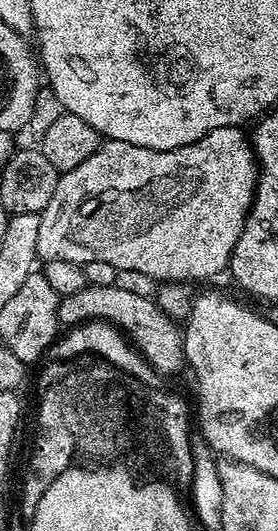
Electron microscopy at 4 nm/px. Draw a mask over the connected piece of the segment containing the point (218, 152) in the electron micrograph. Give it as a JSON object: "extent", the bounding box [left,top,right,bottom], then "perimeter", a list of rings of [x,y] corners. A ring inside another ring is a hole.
{"extent":[38,127,258,281],"perimeter":[[[223,127],[222,129],[214,129],[213,131],[207,131],[204,136],[198,141],[194,141],[190,145],[182,145],[180,147],[180,153],[176,153],[174,149],[174,155],[167,155],[166,152],[160,151],[156,155],[148,155],[146,148],[144,147],[144,153],[142,153],[142,159],[140,159],[140,147],[138,145],[130,145],[126,141],[114,141],[109,139],[101,142],[100,148],[90,157],[86,157],[86,161],[82,161],[82,165],[78,165],[78,169],[70,169],[69,171],[61,174],[58,185],[54,189],[54,197],[50,197],[50,205],[46,205],[46,209],[39,214],[40,224],[38,225],[38,256],[41,260],[47,261],[50,259],[58,259],[60,261],[70,261],[71,263],[85,264],[89,259],[101,259],[102,261],[110,261],[110,265],[114,265],[117,271],[134,269],[135,272],[146,273],[146,277],[155,279],[157,281],[189,281],[188,279],[212,279],[215,275],[225,274],[228,271],[228,262],[232,256],[232,250],[234,245],[238,241],[238,237],[242,233],[242,224],[244,218],[248,215],[249,209],[252,207],[252,198],[256,195],[256,176],[258,174],[258,164],[256,161],[256,152],[252,149],[249,136],[243,135],[243,130],[240,127]],[[146,159],[152,159],[160,165],[150,165],[150,167],[160,167],[160,173],[156,173],[156,177],[152,179],[166,179],[170,187],[170,193],[176,195],[176,189],[182,189],[182,187],[174,187],[176,179],[174,177],[182,177],[182,179],[194,179],[190,183],[194,183],[194,201],[190,199],[190,205],[188,205],[188,199],[182,199],[174,209],[172,205],[170,207],[162,207],[162,209],[170,209],[172,211],[172,225],[156,225],[154,227],[142,227],[140,229],[140,185],[144,181],[148,181],[148,177],[142,177],[140,181],[140,163],[146,163]]]}

